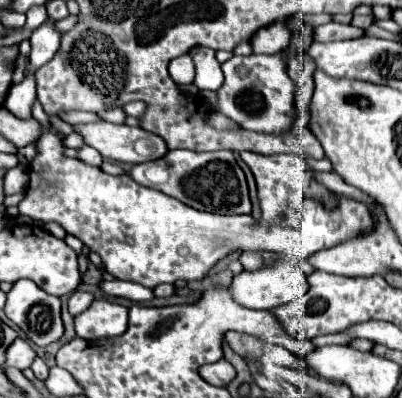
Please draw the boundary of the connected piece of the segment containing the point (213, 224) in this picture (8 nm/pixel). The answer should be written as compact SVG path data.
M38 100L33 105L32 116L42 124L46 137L36 143L38 155L28 169L30 183L26 199L18 205L20 215L42 223L60 223L102 257L110 275L140 283L148 289L160 283L176 283L178 279L202 279L216 261L232 251L274 251L306 261L314 253L350 241L358 231L368 233L374 227L368 205L348 197L338 197L336 209L326 209L322 203L304 199L298 207L288 207L282 223L276 225L254 221L252 215L226 217L202 213L174 197L138 185L130 175L114 177L78 159L64 157L64 145L52 135L49 117Z

